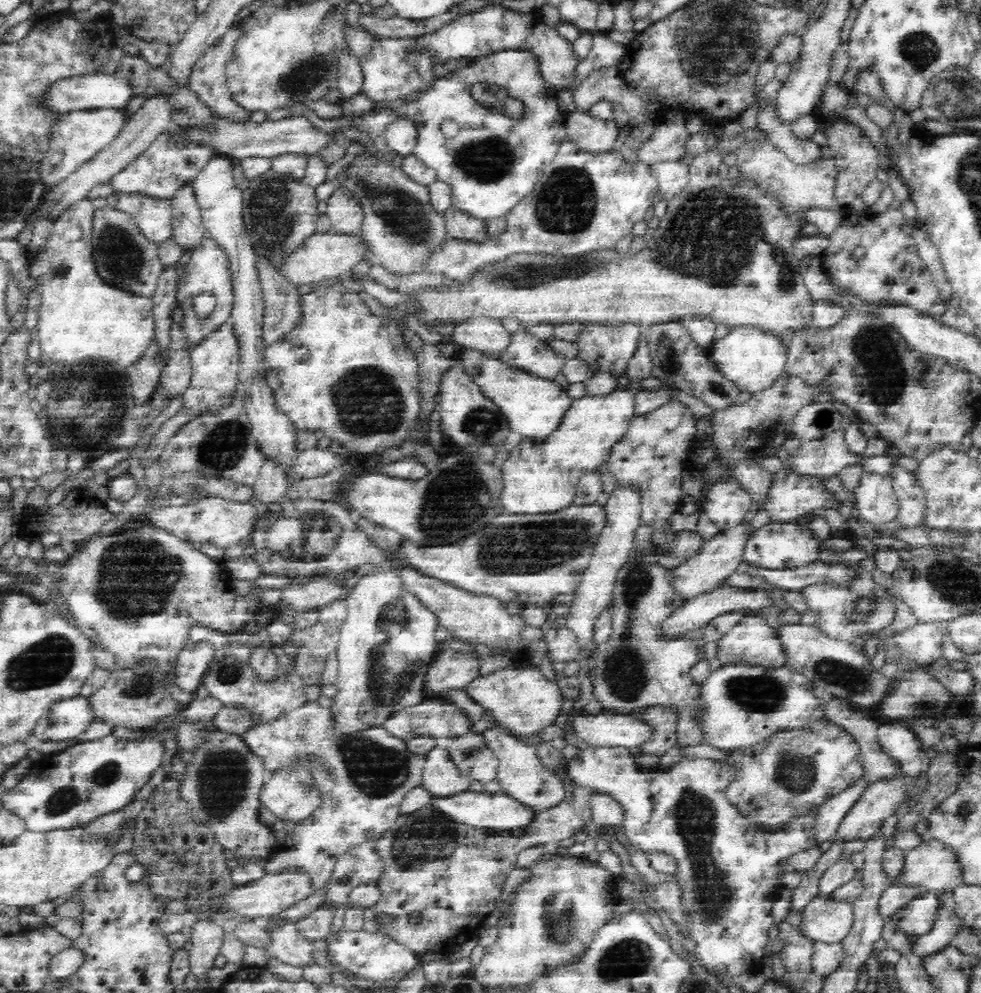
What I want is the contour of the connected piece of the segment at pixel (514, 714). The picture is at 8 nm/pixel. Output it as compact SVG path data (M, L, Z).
M510 666L484 677L475 677L464 690L473 702L490 709L499 724L526 747L543 746L546 742L546 730L558 726L564 712L563 693L556 680L546 678L540 669L531 666Z

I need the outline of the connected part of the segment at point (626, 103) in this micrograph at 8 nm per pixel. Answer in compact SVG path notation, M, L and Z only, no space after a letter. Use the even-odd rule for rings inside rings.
M612 66L594 70L587 80L584 80L584 82L579 86L576 86L573 90L577 111L585 112L592 104L594 104L594 102L599 102L603 99L612 99L612 101L618 101L618 103L621 104L624 113L628 114L630 120L630 114L634 114L636 110L640 110L640 108L642 108L640 102L644 101L625 90L625 86L621 80L622 79L619 77L618 72L616 72Z

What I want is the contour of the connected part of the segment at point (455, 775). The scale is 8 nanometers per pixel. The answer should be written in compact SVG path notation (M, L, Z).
M440 743L433 744L423 752L421 782L430 790L433 798L463 793L474 787L467 777L459 774L448 749Z

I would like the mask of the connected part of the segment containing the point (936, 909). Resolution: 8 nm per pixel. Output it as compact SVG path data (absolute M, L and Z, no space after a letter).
M926 891L923 895L906 903L900 910L896 910L896 917L900 925L908 933L927 933L939 917L943 908L942 899L936 891Z

